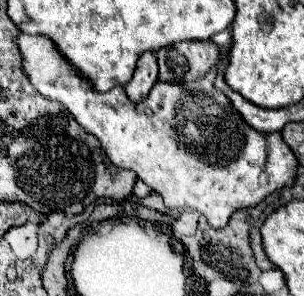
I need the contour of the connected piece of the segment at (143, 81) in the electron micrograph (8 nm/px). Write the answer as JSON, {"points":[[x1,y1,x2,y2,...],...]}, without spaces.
{"points":[[145,52,137,60,137,70,125,86,129,100,141,102,149,94,155,82,157,82,157,58,155,52]]}

